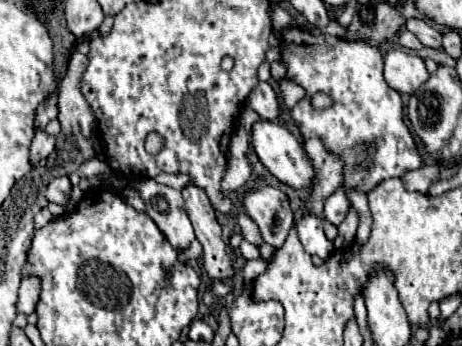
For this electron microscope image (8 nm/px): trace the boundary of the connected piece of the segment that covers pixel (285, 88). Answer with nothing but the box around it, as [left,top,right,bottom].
[279,80,305,108]

